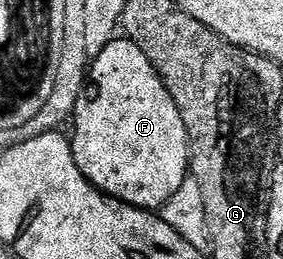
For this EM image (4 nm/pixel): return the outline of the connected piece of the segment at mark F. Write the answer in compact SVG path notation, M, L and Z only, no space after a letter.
M127 37L113 39L96 59L91 60L88 81L78 97L75 123L76 128L70 131L70 142L78 169L86 181L118 201L141 207L144 211L159 212L166 201L174 197L182 181L189 178L188 134L182 113L178 113L178 105L174 105L174 97L170 97L156 66Z

